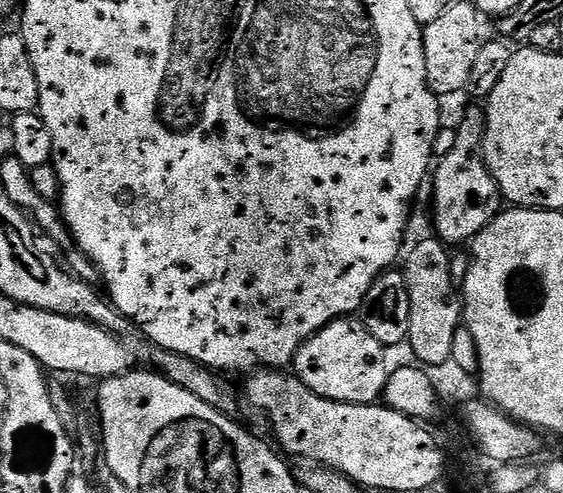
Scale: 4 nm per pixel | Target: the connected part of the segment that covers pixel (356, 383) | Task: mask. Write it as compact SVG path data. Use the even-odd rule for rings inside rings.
M340 317L337 321L328 323L318 333L313 333L308 340L303 341L292 362L293 372L298 380L304 382L316 395L329 401L339 401L349 405L373 405L386 392L386 380L390 378L391 366L386 366L387 346L380 344L362 325L361 320L350 317Z

